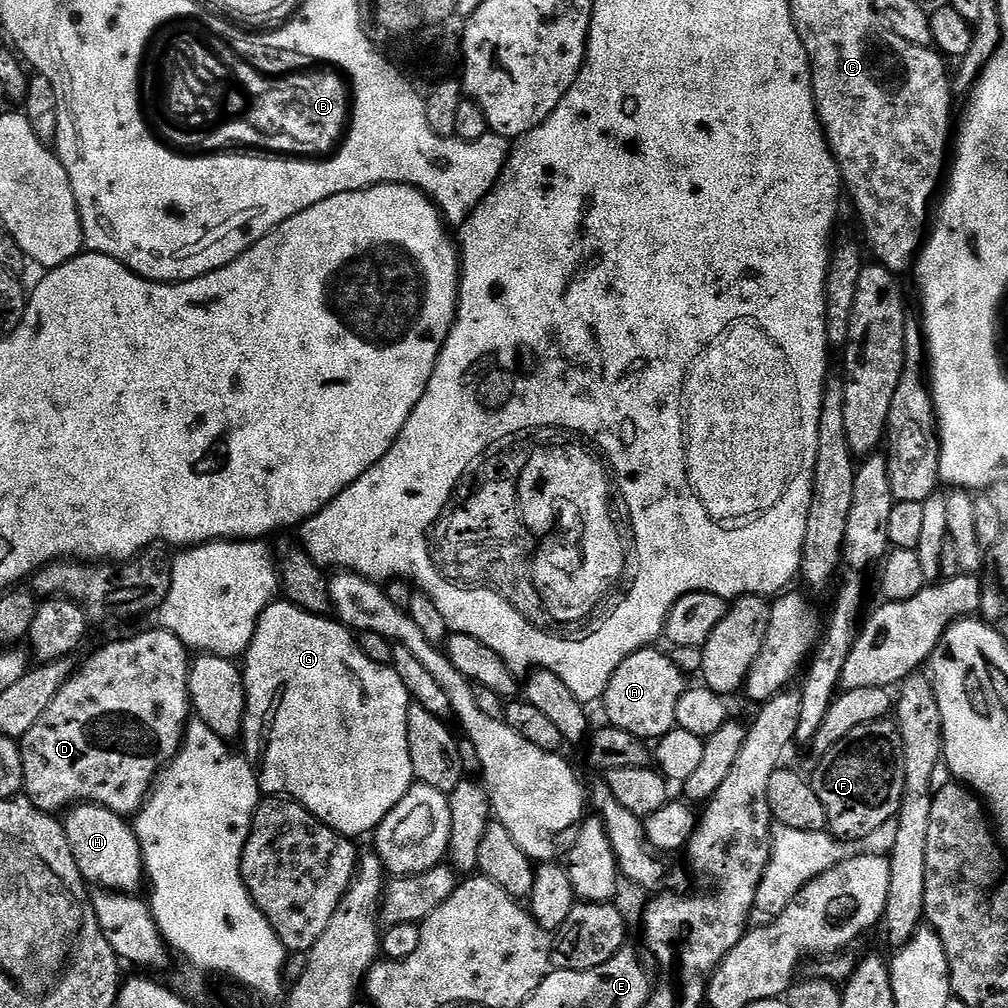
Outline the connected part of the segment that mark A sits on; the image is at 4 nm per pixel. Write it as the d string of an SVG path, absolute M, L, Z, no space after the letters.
M649 646L632 652L614 670L614 674L608 679L608 685L602 697L604 712L608 715L607 723L618 730L626 730L626 734L634 734L639 740L655 742L661 740L665 734L677 727L675 711L678 700L682 698L686 689L686 673L674 664L667 651L659 652L659 647Z

